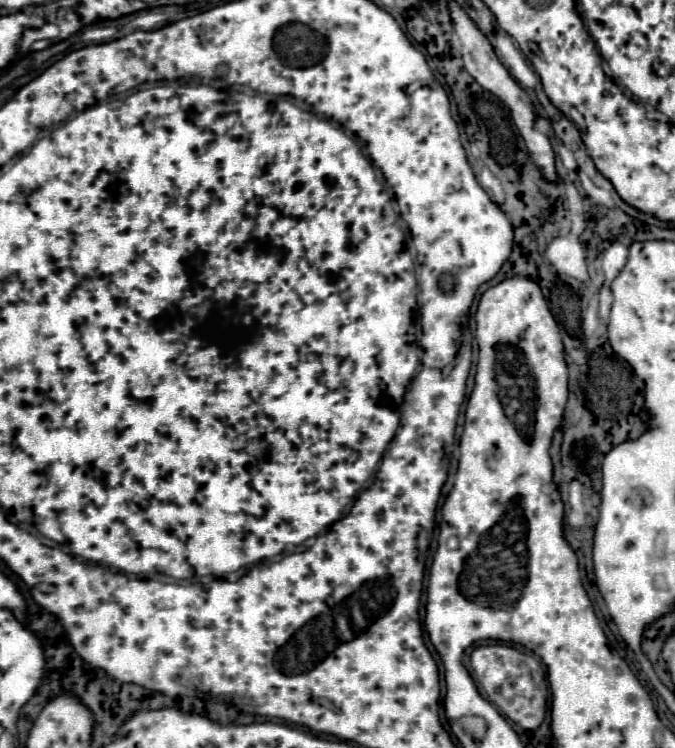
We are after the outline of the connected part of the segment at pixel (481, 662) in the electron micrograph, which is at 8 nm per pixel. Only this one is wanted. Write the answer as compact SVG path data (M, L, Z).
M481 645L471 653L471 669L487 699L521 729L537 729L547 711L545 671L535 657L529 657L509 645Z

